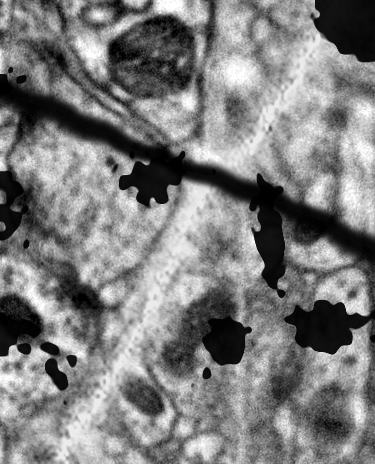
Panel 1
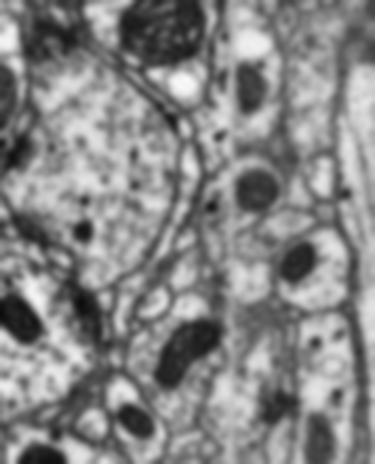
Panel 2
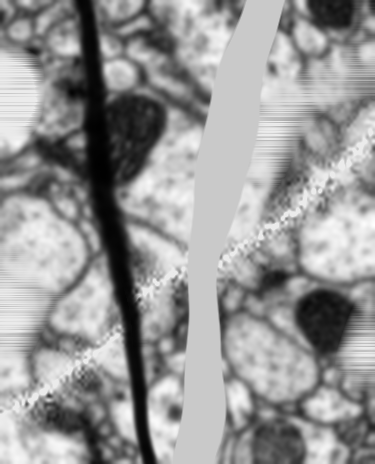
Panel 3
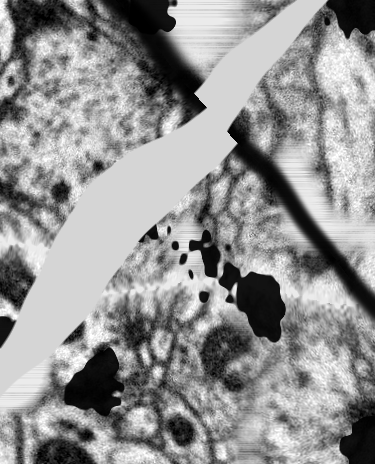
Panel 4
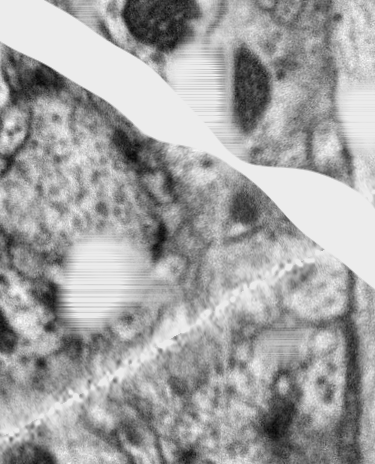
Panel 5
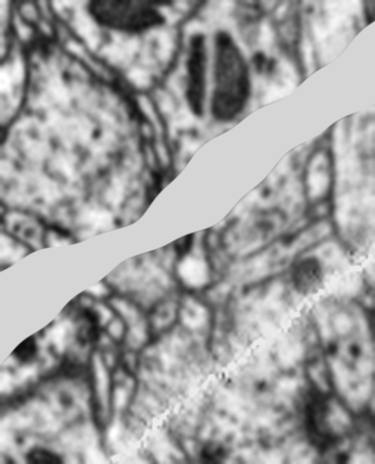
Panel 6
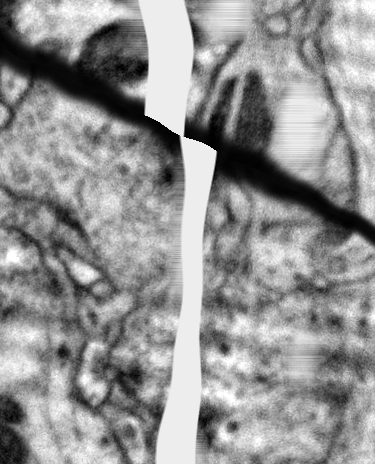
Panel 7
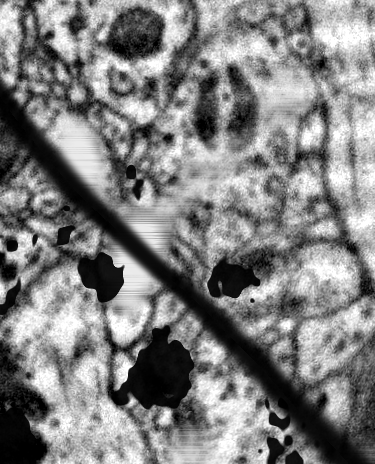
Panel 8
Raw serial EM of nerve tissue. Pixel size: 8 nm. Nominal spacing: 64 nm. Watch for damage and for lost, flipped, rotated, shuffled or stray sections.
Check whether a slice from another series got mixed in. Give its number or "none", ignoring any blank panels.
3

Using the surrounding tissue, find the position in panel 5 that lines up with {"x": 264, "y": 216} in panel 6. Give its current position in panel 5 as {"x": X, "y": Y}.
{"x": 245, "y": 199}

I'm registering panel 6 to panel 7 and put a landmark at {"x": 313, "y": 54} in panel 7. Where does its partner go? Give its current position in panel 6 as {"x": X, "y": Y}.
{"x": 285, "y": 20}

